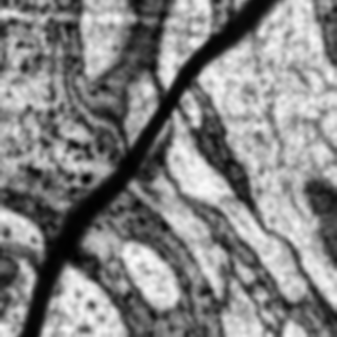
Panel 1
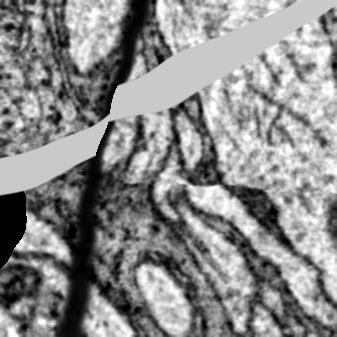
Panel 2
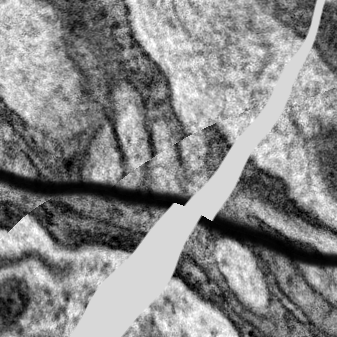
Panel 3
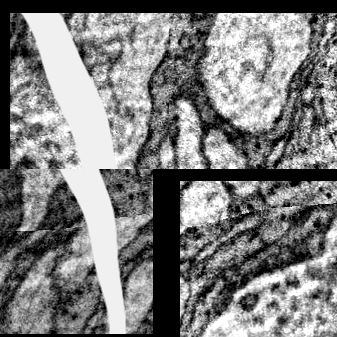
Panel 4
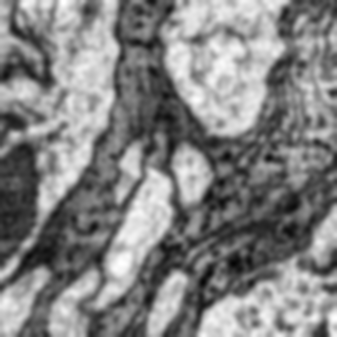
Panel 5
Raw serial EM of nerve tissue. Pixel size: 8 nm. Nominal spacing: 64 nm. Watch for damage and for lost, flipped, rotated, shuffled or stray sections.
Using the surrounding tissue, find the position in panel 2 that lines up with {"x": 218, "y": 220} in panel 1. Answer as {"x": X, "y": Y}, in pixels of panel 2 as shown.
{"x": 234, "y": 238}

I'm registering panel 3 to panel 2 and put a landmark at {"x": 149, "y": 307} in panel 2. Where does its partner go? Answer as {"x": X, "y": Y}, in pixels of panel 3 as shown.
{"x": 233, "y": 286}

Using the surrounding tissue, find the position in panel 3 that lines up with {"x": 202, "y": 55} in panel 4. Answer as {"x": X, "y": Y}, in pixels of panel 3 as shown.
{"x": 100, "y": 66}

